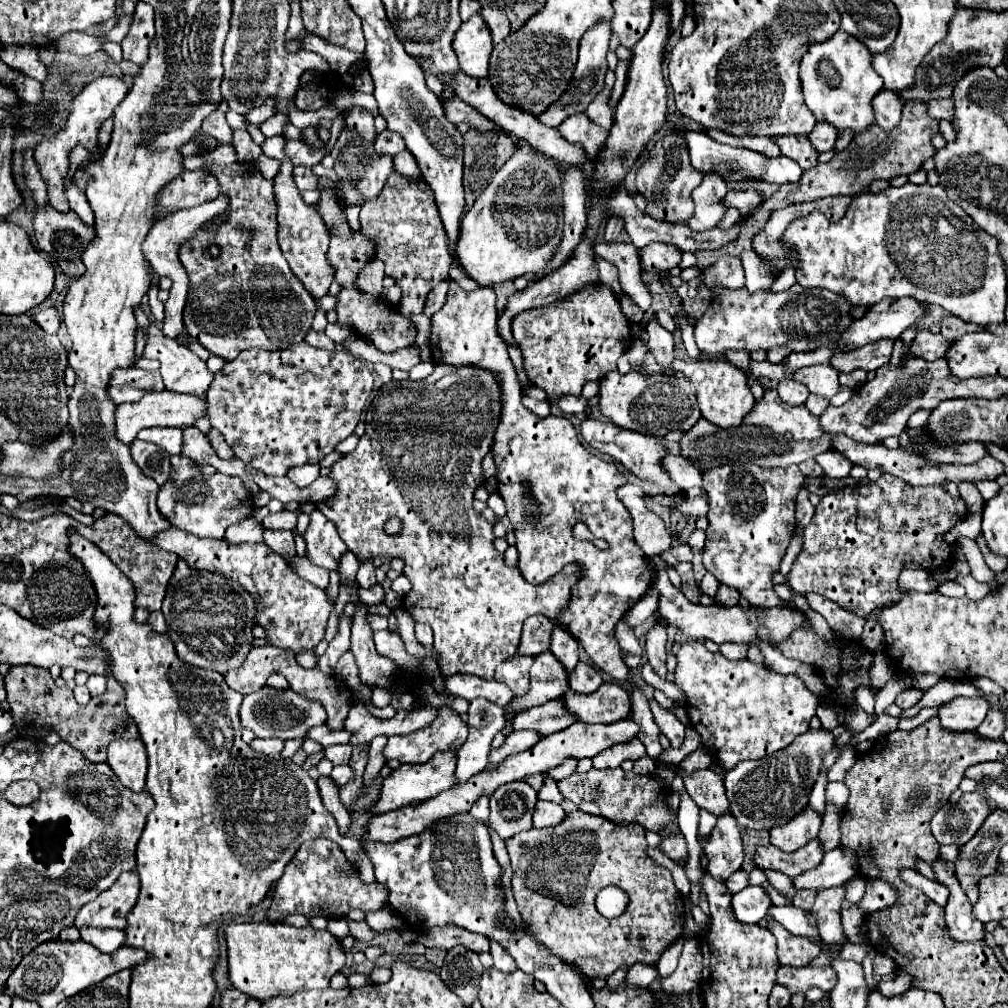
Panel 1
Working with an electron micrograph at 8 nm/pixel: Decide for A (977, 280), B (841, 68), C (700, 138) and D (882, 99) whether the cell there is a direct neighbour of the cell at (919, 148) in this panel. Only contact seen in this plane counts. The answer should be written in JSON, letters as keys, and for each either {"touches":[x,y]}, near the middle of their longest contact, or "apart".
{"A":{"touches":[860,193]},"B":{"touches":[865,130]},"C":{"touches":[794,181]},"D":{"touches":[895,126]}}

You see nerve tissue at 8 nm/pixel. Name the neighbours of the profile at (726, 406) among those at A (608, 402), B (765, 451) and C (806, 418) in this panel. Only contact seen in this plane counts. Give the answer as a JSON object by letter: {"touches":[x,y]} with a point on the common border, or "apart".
{"A":{"touches":[694,389]},"B":{"touches":[720,426]},"C":{"touches":[749,412]}}

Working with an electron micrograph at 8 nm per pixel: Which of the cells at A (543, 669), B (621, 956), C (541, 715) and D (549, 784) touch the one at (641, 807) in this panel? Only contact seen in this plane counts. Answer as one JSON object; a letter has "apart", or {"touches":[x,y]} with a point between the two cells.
{"A":"apart","B":{"touches":[611,820]},"C":"apart","D":{"touches":[559,790]}}

